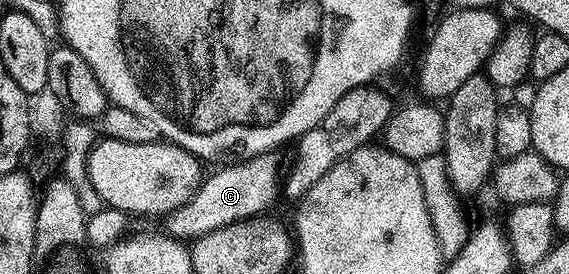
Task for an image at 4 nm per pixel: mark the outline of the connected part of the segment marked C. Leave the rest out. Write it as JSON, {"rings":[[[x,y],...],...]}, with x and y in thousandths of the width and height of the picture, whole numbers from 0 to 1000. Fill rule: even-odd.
{"rings":[[[489,558],[453,562],[432,577],[429,591],[409,591],[383,609],[380,635],[366,631],[350,672],[350,697],[318,759],[292,785],[292,850],[313,876],[341,876],[355,854],[401,825],[409,810],[427,810],[434,796],[460,785],[494,708],[494,628],[490,642]]]}

